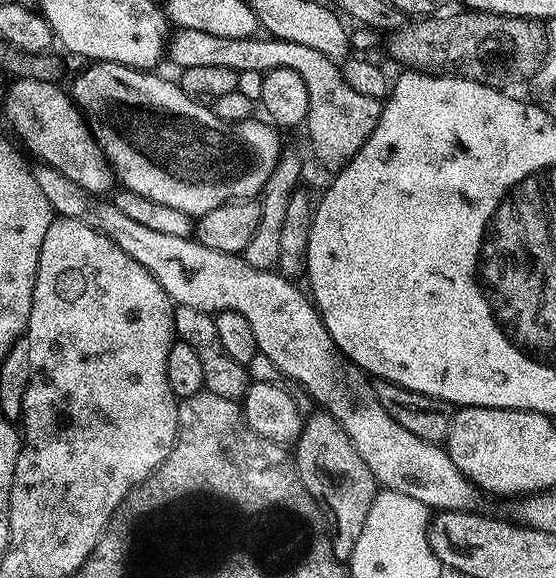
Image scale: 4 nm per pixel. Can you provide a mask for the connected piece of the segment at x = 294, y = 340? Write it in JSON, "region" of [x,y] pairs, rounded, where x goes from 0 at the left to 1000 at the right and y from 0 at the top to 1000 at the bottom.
{"region":[[[70,285],[61,291],[59,301],[67,306],[67,327],[81,334],[85,356],[99,363],[101,374],[110,379],[129,379],[146,382],[146,389],[160,389],[174,403],[196,410],[210,431],[232,438],[246,458],[261,458],[268,472],[297,500],[297,507],[308,516],[309,526],[340,535],[362,535],[392,542],[396,538],[424,538],[448,555],[448,564],[455,569],[455,583],[462,583],[466,614],[480,619],[498,640],[509,649],[518,649],[531,663],[540,663],[552,675],[552,683],[568,697],[568,706],[579,708],[586,716],[595,718],[628,749],[635,763],[635,777],[649,784],[649,798],[664,804],[664,818],[671,818],[676,837],[683,844],[714,853],[728,853],[728,860],[743,860],[757,867],[770,881],[791,884],[845,884],[856,875],[856,844],[849,839],[840,824],[831,822],[815,804],[815,798],[804,789],[802,779],[791,768],[773,766],[728,742],[728,735],[714,735],[707,721],[685,701],[685,694],[674,678],[674,663],[664,654],[658,642],[628,625],[606,604],[599,583],[592,583],[592,569],[585,569],[581,550],[574,545],[574,536],[565,522],[550,509],[545,510],[529,497],[525,484],[500,467],[462,465],[448,458],[448,452],[437,448],[435,439],[414,441],[397,438],[390,431],[376,431],[362,424],[358,415],[345,410],[309,410],[306,403],[281,403],[277,396],[254,389],[248,382],[239,382],[218,362],[210,362],[207,351],[189,341],[162,337],[138,313],[124,313],[117,299],[83,285]]]}

